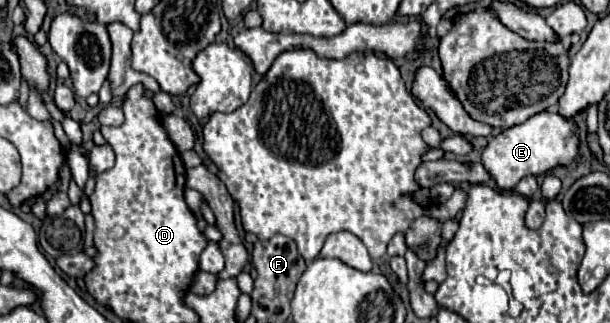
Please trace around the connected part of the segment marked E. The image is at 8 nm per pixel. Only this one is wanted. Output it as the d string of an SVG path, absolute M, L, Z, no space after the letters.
M537 112L527 122L507 128L493 136L483 150L481 162L491 170L497 186L501 190L513 190L517 182L525 176L539 176L551 172L557 166L569 166L579 152L577 124L559 112Z

